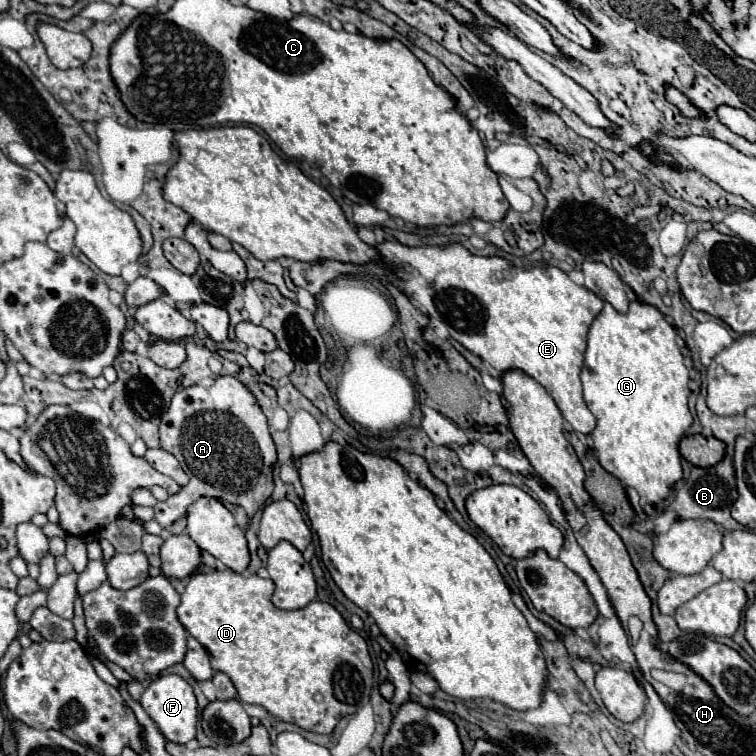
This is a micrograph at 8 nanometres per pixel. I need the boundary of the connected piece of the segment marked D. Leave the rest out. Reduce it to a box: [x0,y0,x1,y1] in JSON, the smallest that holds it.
[177,571,374,733]

